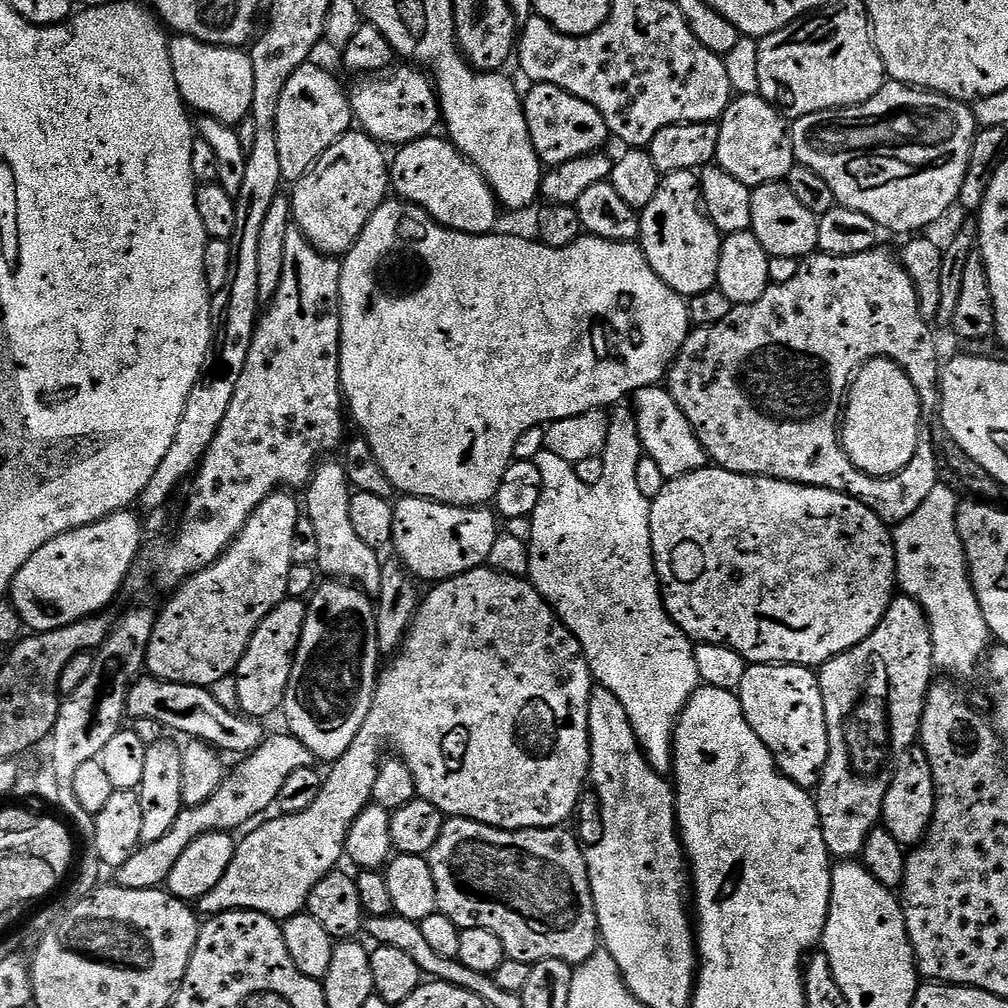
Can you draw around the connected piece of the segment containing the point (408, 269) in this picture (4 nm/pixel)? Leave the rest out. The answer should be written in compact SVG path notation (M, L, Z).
M389 198L378 206L378 210L374 210L374 214L370 218L370 222L366 222L358 242L354 242L351 250L345 252L342 257L340 265L340 386L342 395L351 419L353 416L356 419L357 426L364 431L361 432L363 440L370 446L370 450L374 450L374 458L378 458L378 466L382 466L382 470L386 470L386 478L390 478L390 482L396 487L397 493L404 496L417 496L423 500L433 500L439 504L449 504L459 508L478 508L495 501L496 491L502 482L502 474L506 474L506 470L513 462L514 442L518 442L518 438L522 438L522 434L526 434L526 430L549 426L556 420L574 418L576 415L586 414L588 411L604 410L607 409L607 404L612 404L611 406L619 405L623 401L620 400L623 396L631 397L639 388L651 388L659 385L665 379L673 362L676 361L676 357L680 355L682 346L688 337L690 331L688 300L678 295L670 286L666 286L666 282L662 282L662 278L658 278L658 274L650 266L650 262L639 243L610 242L606 238L582 234L570 246L551 248L535 239L532 239L532 241L523 240L520 236L496 235L471 236L465 232L455 232L452 228L441 226L433 216L426 214L426 210L422 210L413 204L407 204L405 200L399 198Z

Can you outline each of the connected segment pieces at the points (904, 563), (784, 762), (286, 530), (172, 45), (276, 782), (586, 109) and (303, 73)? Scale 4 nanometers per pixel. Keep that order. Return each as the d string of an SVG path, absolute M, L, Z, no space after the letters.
M937 486L929 496L902 523L895 525L891 533L892 544L896 548L896 583L899 591L905 596L914 598L928 615L928 625L932 635L932 662L937 669L949 672L952 676L972 676L976 672L976 663L989 651L990 633L982 606L978 606L976 591L972 578L968 574L968 559L962 546L962 538L956 525L956 511L960 500L952 488Z
M749 664L738 695L746 722L762 738L780 773L800 788L815 789L828 757L819 675L802 664Z
M291 491L271 492L250 514L246 526L237 534L230 547L213 564L207 564L200 572L189 576L171 593L168 605L159 609L152 637L148 643L146 668L159 680L182 682L190 686L211 689L214 682L232 676L236 671L246 646L258 630L262 618L274 610L288 596L288 579L294 558L294 526L302 515L302 504Z
M179 34L171 37L168 49L170 62L174 66L174 82L178 82L180 97L193 113L233 126L238 126L251 117L254 66L247 51L223 48L217 44L202 42L193 36Z
M291 734L283 735L265 735L263 742L243 757L233 772L231 769L225 775L222 786L218 786L218 790L214 790L214 795L206 798L202 806L181 808L178 818L174 818L174 826L170 826L170 830L166 830L166 834L162 834L158 842L141 844L134 858L130 858L122 867L115 869L115 883L130 890L146 890L167 885L170 870L174 870L178 858L182 858L186 846L190 846L194 838L202 838L208 832L232 834L235 833L235 828L248 823L251 825L257 818L263 817L265 815L263 812L275 805L286 778L290 778L294 770L310 768L317 763L316 756L310 750L306 750L306 746L298 742L298 738L294 738Z
M532 84L523 97L524 113L534 150L545 165L555 166L603 149L610 133L602 114L582 98L549 84Z
M315 62L303 64L286 82L282 94L278 98L278 114L276 115L276 133L278 134L278 162L282 165L284 180L295 182L301 180L311 168L353 127L354 117L349 93L324 68Z

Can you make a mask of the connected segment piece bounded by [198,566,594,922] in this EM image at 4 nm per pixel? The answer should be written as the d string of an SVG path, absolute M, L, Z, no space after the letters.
M485 566L470 570L466 574L458 574L449 580L433 583L429 588L432 589L426 592L421 599L416 616L408 628L408 635L404 638L404 643L400 645L399 652L391 657L392 665L388 669L385 667L379 673L370 714L366 714L366 722L362 722L362 730L358 730L358 734L354 738L354 742L350 742L346 754L342 754L329 767L332 769L324 776L324 785L322 791L318 793L318 798L314 798L314 803L306 806L306 810L302 810L298 814L289 816L276 814L273 820L265 819L260 822L265 822L265 824L257 823L251 829L253 832L244 841L241 839L237 843L234 858L230 862L226 874L222 874L222 882L218 882L218 886L214 886L214 890L210 890L210 894L206 894L198 901L201 913L204 911L204 914L215 914L237 910L261 912L277 922L286 921L291 916L301 915L308 907L310 890L314 890L314 886L318 886L318 882L322 878L326 878L326 874L337 871L339 864L336 863L340 859L342 861L345 859L344 843L350 834L350 826L354 822L354 818L358 818L358 814L362 814L362 810L372 803L376 769L380 767L382 759L380 751L387 744L396 751L393 753L403 760L405 766L410 770L410 774L414 778L417 797L438 806L438 810L443 812L445 817L461 816L467 820L476 820L491 828L505 828L507 832L521 832L524 828L555 828L568 822L564 820L570 819L571 816L573 819L588 782L588 767L590 766L588 703L594 687L592 672L588 668L578 638L574 638L574 634L570 634L566 625L556 617L556 612L544 601L542 594L538 594L538 590L531 580L523 575L508 575Z

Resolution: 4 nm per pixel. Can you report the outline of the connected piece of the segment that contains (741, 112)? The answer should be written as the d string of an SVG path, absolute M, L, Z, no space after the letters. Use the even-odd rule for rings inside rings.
M759 94L737 95L718 123L720 133L715 163L726 170L726 174L734 174L738 182L750 189L787 181L792 165L796 163L790 124L784 113L777 110L769 100Z

